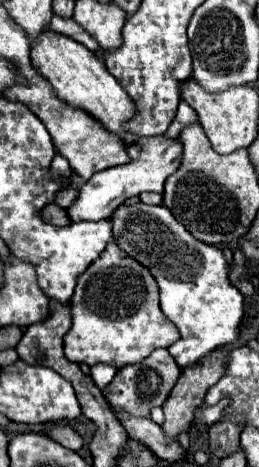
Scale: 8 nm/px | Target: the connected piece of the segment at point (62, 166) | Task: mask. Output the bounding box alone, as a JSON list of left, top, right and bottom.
[52,152,72,178]

